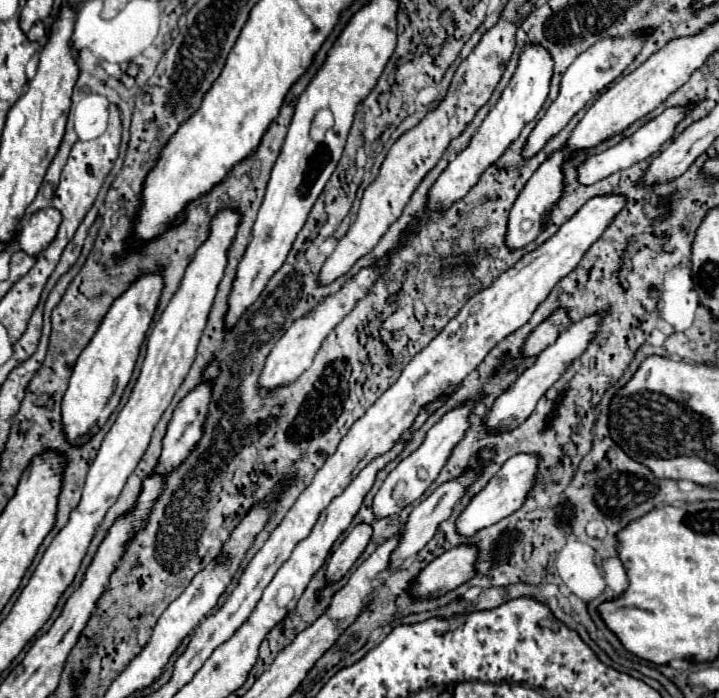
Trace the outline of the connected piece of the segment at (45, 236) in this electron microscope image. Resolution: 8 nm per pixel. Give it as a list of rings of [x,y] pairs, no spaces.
[[[53,206],[35,212],[23,224],[23,230],[21,230],[19,238],[17,238],[19,248],[23,252],[31,254],[31,256],[37,256],[41,250],[45,250],[53,242],[61,220],[63,220],[61,212],[57,208],[53,208]]]

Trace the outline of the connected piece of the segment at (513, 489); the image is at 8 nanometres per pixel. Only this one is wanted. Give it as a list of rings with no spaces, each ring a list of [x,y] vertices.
[[[515,454],[513,458],[509,458],[503,464],[503,468],[489,480],[489,484],[469,502],[469,506],[457,518],[457,530],[459,530],[459,534],[473,536],[477,530],[487,528],[487,526],[503,520],[505,516],[513,514],[515,510],[519,510],[523,506],[529,490],[535,484],[539,462],[541,462],[539,454]]]

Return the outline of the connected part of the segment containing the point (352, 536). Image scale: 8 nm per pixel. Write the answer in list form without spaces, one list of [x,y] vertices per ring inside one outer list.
[[[365,522],[357,524],[347,534],[347,538],[341,542],[341,546],[329,558],[329,564],[327,564],[327,580],[329,582],[343,578],[351,570],[351,566],[357,562],[357,558],[363,554],[365,546],[369,544],[371,536],[373,536],[373,528]]]

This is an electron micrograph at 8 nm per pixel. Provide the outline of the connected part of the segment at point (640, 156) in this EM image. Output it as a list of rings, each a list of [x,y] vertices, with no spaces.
[[[667,108],[663,114],[659,114],[657,118],[649,120],[643,128],[639,128],[633,136],[623,138],[617,146],[607,148],[605,152],[601,152],[601,154],[597,154],[597,156],[591,156],[591,158],[585,160],[585,162],[581,164],[581,168],[579,168],[579,182],[583,182],[583,184],[599,182],[599,180],[607,178],[609,174],[613,174],[613,172],[617,172],[617,170],[623,170],[623,168],[629,168],[629,166],[633,166],[633,164],[637,164],[637,162],[649,158],[651,154],[659,152],[659,150],[673,138],[673,130],[675,130],[675,126],[679,124],[679,120],[683,120],[683,114],[685,114],[683,108]]]

